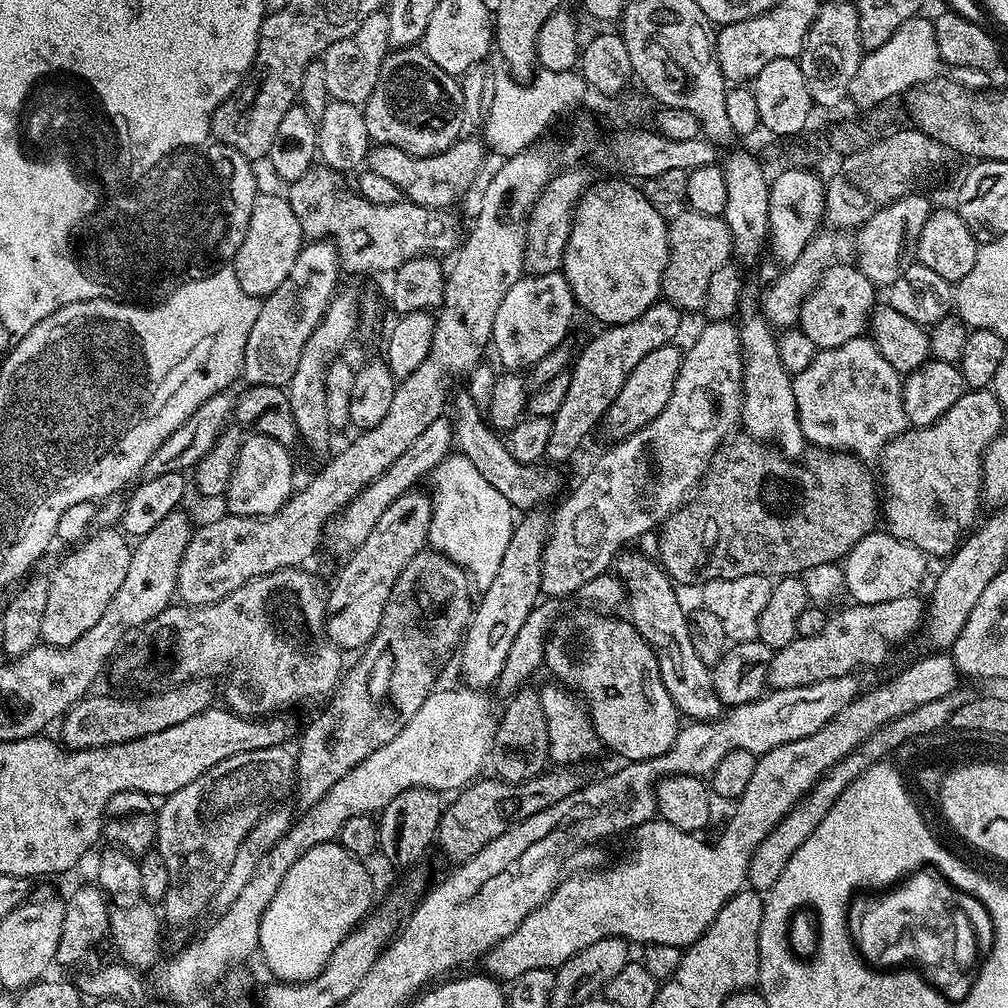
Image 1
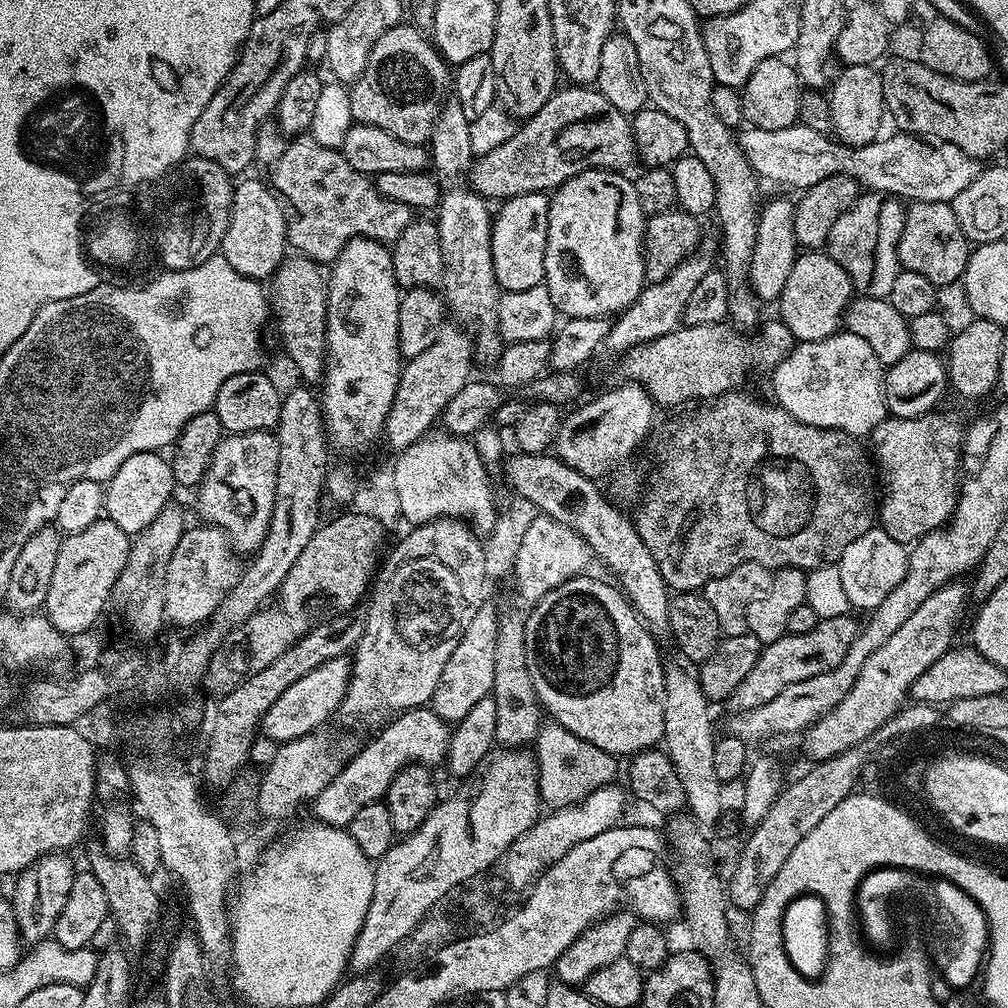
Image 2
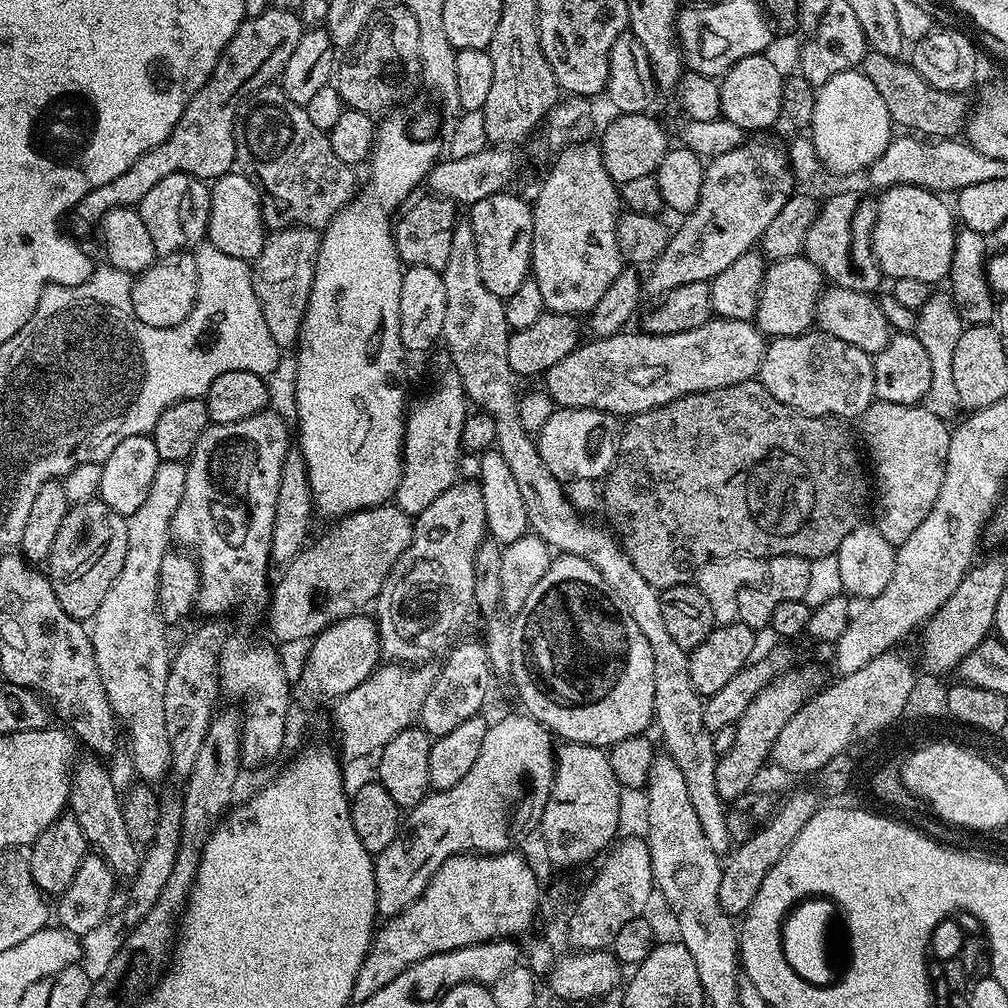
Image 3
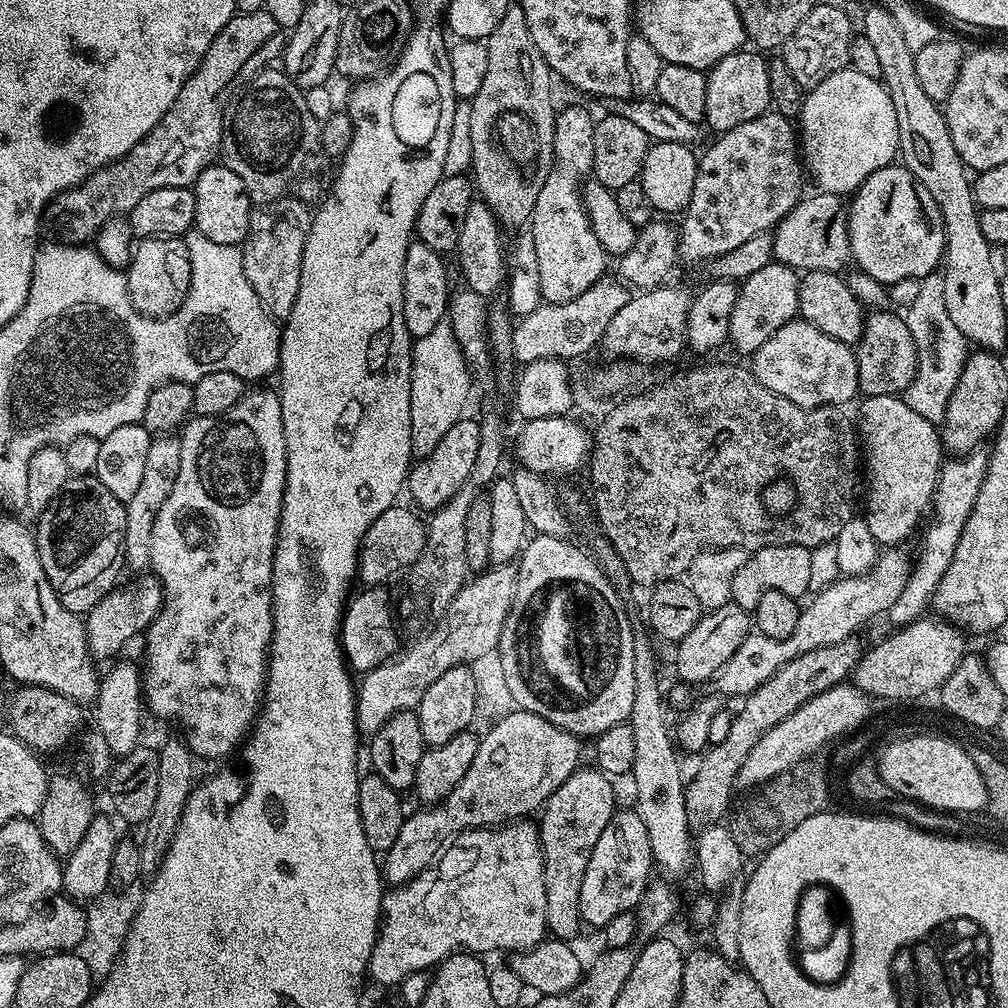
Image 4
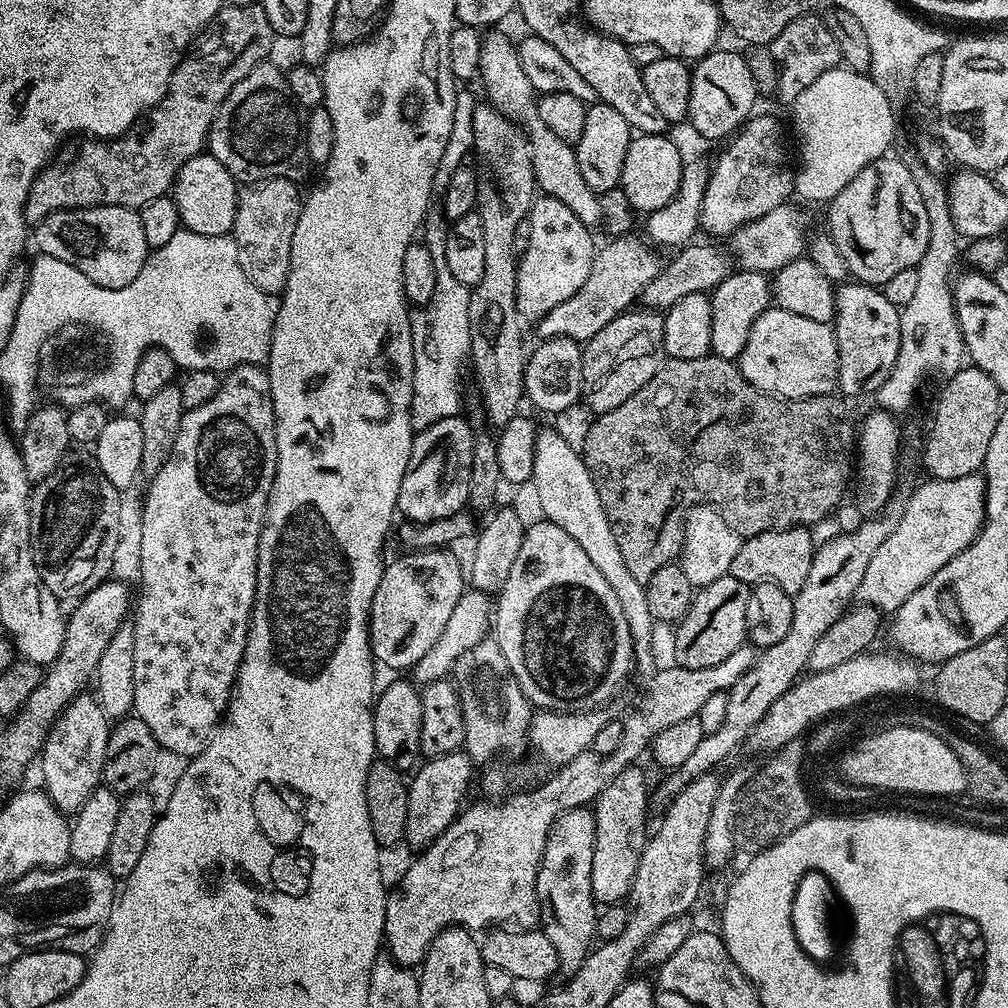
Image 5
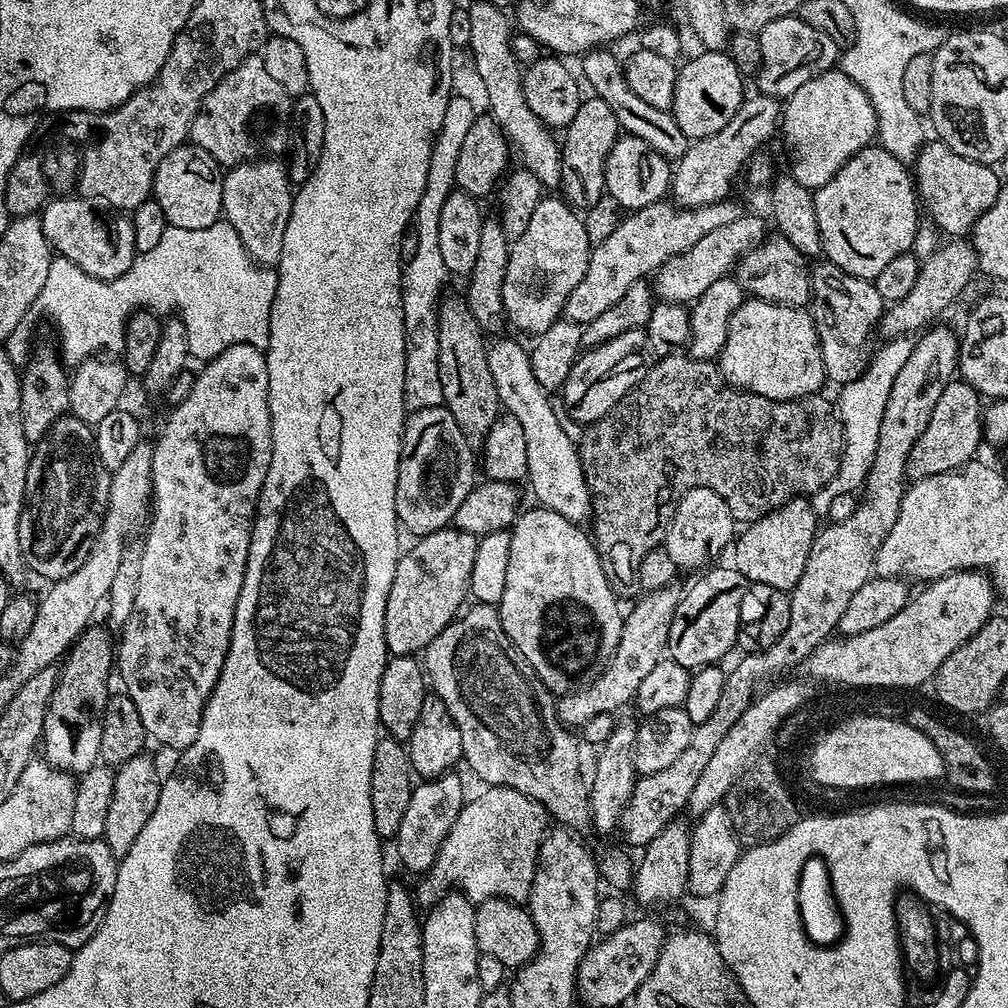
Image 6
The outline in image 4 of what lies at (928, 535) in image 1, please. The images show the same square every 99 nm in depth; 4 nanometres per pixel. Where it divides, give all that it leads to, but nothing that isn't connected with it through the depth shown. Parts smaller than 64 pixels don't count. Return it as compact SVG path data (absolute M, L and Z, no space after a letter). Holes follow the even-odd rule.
M899 395L864 396L859 404L858 440L862 445L863 459L864 456L868 459L868 513L864 512L862 517L877 544L898 546L911 534L924 511L925 514L929 511L932 498L936 495L936 480L940 476L942 463L942 441L937 425L910 410L908 403Z

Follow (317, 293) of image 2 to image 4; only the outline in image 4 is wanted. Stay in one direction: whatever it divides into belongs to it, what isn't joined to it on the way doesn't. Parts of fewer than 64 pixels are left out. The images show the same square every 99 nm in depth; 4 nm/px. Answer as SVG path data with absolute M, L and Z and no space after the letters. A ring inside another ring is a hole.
M287 197L280 203L280 220L272 212L255 211L248 227L247 238L241 245L243 272L250 286L273 319L284 320L297 301L301 284L302 256L309 234L312 212L309 205L298 198Z

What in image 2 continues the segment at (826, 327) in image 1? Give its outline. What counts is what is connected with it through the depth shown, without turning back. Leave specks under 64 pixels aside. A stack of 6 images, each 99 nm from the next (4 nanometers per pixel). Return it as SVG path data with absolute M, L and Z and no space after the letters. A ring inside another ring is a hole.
M804 250L797 255L794 266L790 270L790 278L786 278L786 286L782 290L778 301L778 318L790 328L790 334L798 342L814 342L827 336L833 336L835 332L841 331L844 323L844 312L848 309L848 304L854 299L854 289L852 279L834 262L834 258L824 250Z

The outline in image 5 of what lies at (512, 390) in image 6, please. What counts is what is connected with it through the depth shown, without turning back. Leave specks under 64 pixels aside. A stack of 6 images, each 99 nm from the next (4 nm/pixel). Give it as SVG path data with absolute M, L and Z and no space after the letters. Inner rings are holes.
M541 427L536 434L534 442L534 470L530 481L531 487L536 487L536 500L540 503L543 519L549 520L552 524L562 526L582 550L586 550L590 562L598 566L602 578L610 582L610 590L614 590L614 595L618 598L618 603L622 606L622 614L626 618L626 626L630 626L630 638L632 639L632 655L637 669L641 668L645 674L653 671L652 665L652 627L654 621L650 614L650 606L646 602L646 590L641 580L633 574L630 566L622 562L622 550L618 550L618 538L614 538L614 530L606 518L606 510L602 506L602 498L598 498L598 490L594 490L594 478L590 478L590 470L584 465L583 455L563 436L560 432L555 432L552 428Z

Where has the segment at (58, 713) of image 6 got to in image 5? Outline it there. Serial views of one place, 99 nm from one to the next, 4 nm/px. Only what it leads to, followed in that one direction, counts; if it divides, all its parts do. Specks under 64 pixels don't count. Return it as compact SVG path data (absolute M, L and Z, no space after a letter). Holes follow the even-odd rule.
M92 694L74 697L49 728L44 746L38 753L38 765L44 775L43 791L47 792L59 812L79 812L92 791L101 787L109 731L108 716Z

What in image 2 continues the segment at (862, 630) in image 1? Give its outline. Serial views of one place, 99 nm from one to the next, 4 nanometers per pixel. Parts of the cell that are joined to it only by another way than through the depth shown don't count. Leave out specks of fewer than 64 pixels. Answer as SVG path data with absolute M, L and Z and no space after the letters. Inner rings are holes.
M852 614L845 616L826 618L819 620L814 626L814 630L806 630L806 634L794 634L788 632L778 642L770 642L760 649L758 662L754 662L754 667L750 669L750 674L742 678L742 682L730 694L726 701L729 713L749 712L756 710L758 706L766 706L786 686L794 686L794 682L806 682L806 678L815 678L818 674L826 674L846 658L846 650L854 642L858 631L858 620Z

